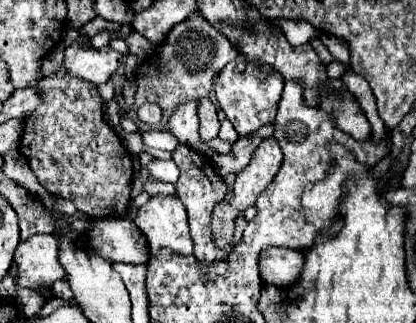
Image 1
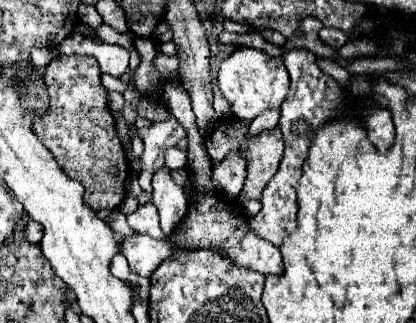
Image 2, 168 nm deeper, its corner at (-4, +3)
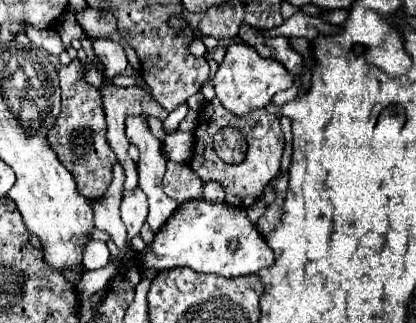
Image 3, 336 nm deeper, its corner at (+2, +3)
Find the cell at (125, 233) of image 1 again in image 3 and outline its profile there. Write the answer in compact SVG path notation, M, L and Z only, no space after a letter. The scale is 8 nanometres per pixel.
M190 200L190 204L180 204L176 208L176 212L168 218L168 224L164 224L154 242L148 246L148 252L140 254L138 264L142 268L156 270L188 266L196 272L236 278L256 274L262 268L272 266L272 260L272 250L256 226L248 220L246 210L234 208L230 204Z

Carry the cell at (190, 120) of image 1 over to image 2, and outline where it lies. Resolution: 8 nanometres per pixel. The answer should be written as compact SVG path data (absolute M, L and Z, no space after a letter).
M168 118L164 122L156 122L150 128L138 128L140 138L144 140L144 154L142 154L142 172L138 176L144 194L138 196L138 204L150 202L150 180L154 172L162 166L162 156L168 148L176 146L182 138L186 138L186 130L176 122L176 118Z

